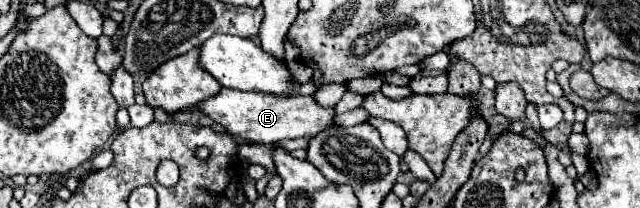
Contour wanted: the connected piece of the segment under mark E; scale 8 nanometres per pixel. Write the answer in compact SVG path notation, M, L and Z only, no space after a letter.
M221 90L217 96L207 98L193 106L195 110L207 114L211 120L223 124L231 134L247 138L251 142L281 142L289 138L301 138L307 134L319 134L331 128L333 108L319 106L311 96L289 96L289 98L269 98L265 94L245 94L241 90Z

